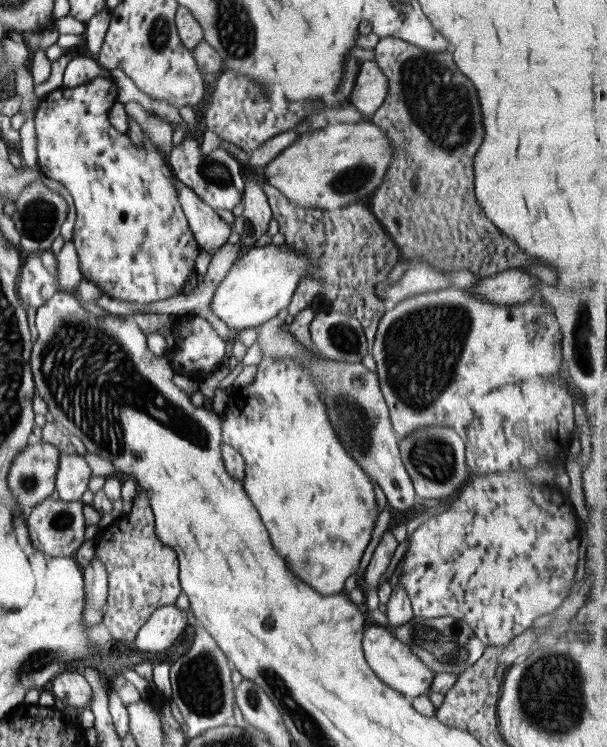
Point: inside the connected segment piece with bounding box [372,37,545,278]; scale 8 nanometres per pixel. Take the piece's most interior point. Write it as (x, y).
(427, 203)

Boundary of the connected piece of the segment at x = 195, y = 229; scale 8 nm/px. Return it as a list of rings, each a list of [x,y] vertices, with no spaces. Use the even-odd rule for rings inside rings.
[[[174,177],[174,188],[178,190],[182,210],[199,248],[213,256],[224,243],[228,242],[232,232],[230,224],[224,222],[216,209],[206,204],[176,177]]]

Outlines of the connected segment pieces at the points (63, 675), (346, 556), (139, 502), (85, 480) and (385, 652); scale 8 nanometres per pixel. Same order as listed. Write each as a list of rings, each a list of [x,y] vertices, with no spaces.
[[[64,670],[51,683],[51,693],[72,710],[80,711],[92,701],[92,686],[78,671]]]
[[[292,359],[262,360],[254,382],[228,393],[229,401],[220,415],[222,440],[244,459],[244,490],[286,566],[316,592],[336,594],[342,590],[344,580],[356,572],[360,556],[370,543],[379,515],[375,485],[358,462],[345,452],[328,420],[324,400],[313,386],[313,379],[301,369]]]
[[[141,489],[130,512],[101,529],[95,539],[94,556],[104,564],[108,572],[104,626],[114,640],[134,642],[136,633],[146,624],[148,617],[158,607],[175,604],[178,596],[182,594],[176,551],[158,539],[148,493]]]
[[[59,452],[60,465],[56,471],[56,492],[64,502],[78,500],[88,489],[92,470],[82,456]]]
[[[384,624],[383,628],[374,626],[374,628],[366,630],[366,634],[362,638],[362,648],[370,668],[391,689],[397,690],[409,699],[422,696],[422,694],[428,695],[434,674],[430,671],[428,665],[410,650],[409,646],[406,646],[396,636],[392,636],[390,629],[388,627],[386,629]]]

